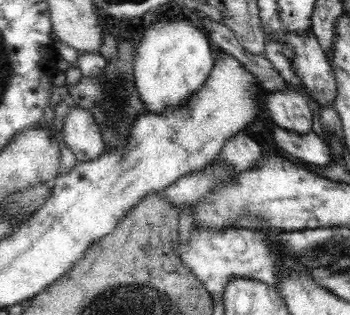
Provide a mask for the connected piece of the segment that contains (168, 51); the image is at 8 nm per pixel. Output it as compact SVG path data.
M163 18L146 28L136 47L133 74L145 112L180 105L207 78L214 65L208 34L189 19Z

